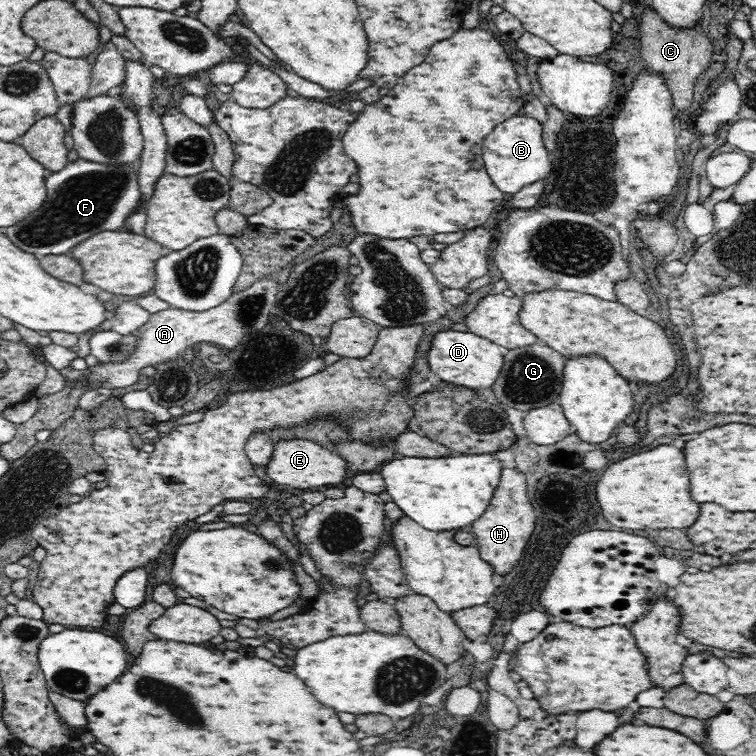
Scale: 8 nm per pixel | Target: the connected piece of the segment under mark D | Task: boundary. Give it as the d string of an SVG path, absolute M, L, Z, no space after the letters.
M448 329L434 335L431 349L427 352L427 361L429 368L442 380L482 391L484 388L491 388L500 374L504 362L504 351L504 347L472 331L462 332Z

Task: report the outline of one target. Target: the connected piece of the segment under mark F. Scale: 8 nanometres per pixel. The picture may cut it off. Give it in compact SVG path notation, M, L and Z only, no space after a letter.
M78 158L68 162L62 170L54 171L45 184L47 198L44 205L18 225L6 227L5 233L15 246L39 259L69 254L74 246L99 232L118 231L128 216L142 208L138 163L116 167Z

